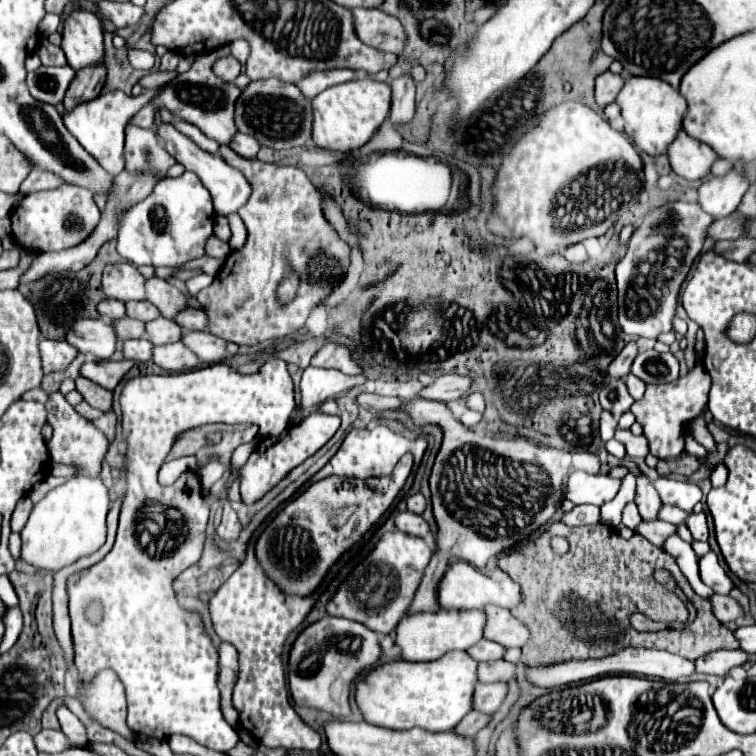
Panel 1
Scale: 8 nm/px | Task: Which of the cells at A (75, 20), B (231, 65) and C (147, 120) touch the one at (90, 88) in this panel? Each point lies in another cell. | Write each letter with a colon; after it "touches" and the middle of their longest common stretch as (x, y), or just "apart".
A: touches (89, 67)
B: apart
C: apart

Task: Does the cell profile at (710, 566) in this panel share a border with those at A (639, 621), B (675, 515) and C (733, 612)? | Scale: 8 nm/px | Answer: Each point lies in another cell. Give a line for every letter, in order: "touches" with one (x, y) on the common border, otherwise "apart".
A: apart
B: apart
C: touches (722, 593)

